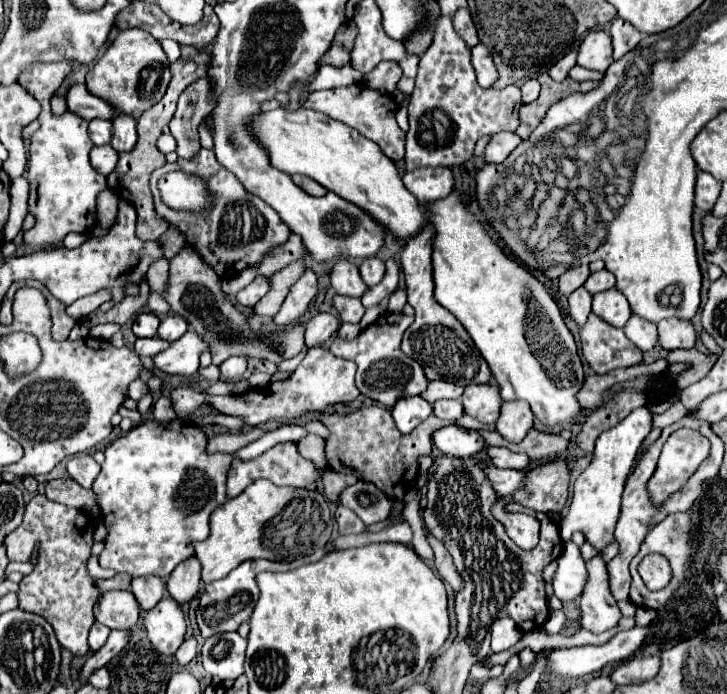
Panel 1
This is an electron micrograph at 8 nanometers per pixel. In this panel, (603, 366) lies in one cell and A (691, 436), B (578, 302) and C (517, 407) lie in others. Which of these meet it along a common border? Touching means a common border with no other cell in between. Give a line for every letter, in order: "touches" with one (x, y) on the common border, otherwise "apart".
A: apart
B: touches (586, 321)
C: apart

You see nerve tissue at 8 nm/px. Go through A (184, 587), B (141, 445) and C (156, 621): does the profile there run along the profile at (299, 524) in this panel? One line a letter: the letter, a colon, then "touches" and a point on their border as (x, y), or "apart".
A: touches (200, 564)
B: touches (209, 527)
C: apart

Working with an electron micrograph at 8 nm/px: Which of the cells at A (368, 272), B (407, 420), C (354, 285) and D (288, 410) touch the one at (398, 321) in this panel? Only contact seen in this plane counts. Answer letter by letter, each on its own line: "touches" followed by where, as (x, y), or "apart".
A: apart
B: touches (405, 397)
C: apart
D: touches (351, 361)

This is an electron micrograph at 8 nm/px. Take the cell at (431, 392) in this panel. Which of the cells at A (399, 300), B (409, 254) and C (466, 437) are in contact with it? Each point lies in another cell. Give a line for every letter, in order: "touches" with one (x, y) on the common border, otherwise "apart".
A: apart
B: touches (439, 380)
C: apart

